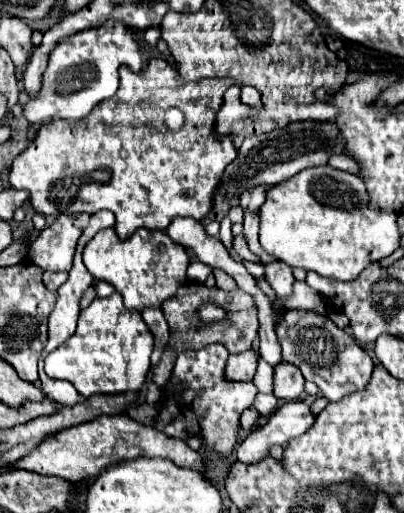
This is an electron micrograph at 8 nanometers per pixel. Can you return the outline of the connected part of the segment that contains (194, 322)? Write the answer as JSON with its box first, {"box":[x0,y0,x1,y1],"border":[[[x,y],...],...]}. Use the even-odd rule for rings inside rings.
{"box":[153,280,259,388],"border":[[[187,280],[185,284],[179,286],[179,290],[177,290],[175,296],[167,298],[161,304],[161,310],[165,314],[165,320],[167,320],[169,328],[171,328],[169,344],[163,350],[163,356],[161,356],[159,366],[153,370],[153,382],[157,386],[161,386],[161,388],[171,380],[173,366],[175,366],[175,358],[177,358],[179,352],[183,352],[183,350],[199,350],[199,348],[205,348],[207,344],[223,344],[229,350],[229,354],[247,352],[251,348],[253,338],[257,336],[257,330],[259,330],[255,300],[253,300],[251,294],[243,292],[241,288],[235,288],[231,292],[225,292],[225,290],[219,290],[219,288],[207,288],[201,282]],[[203,304],[217,304],[219,308],[223,308],[227,312],[225,320],[211,322],[211,324],[203,322],[199,318],[199,314],[197,314],[197,310]]]}

